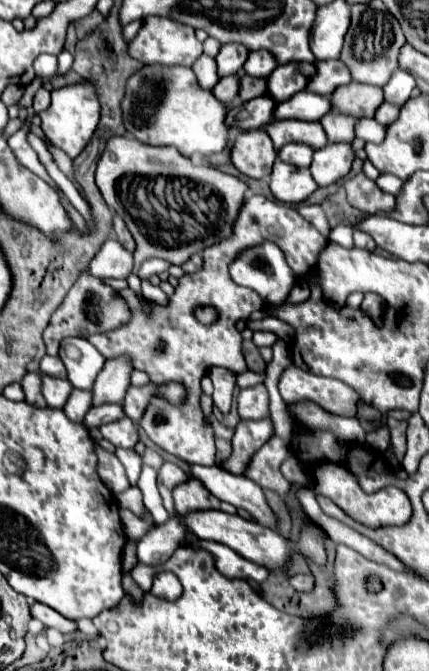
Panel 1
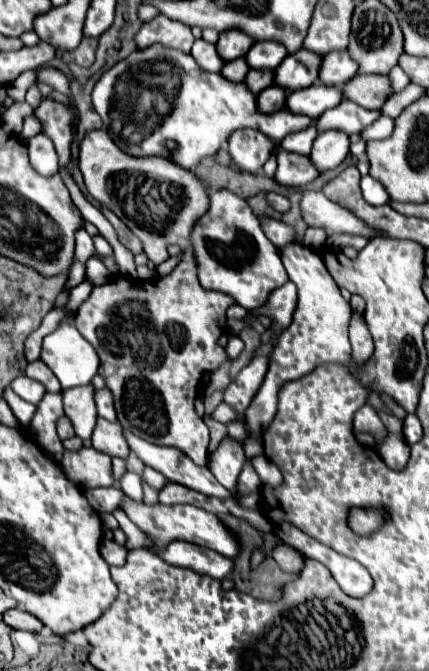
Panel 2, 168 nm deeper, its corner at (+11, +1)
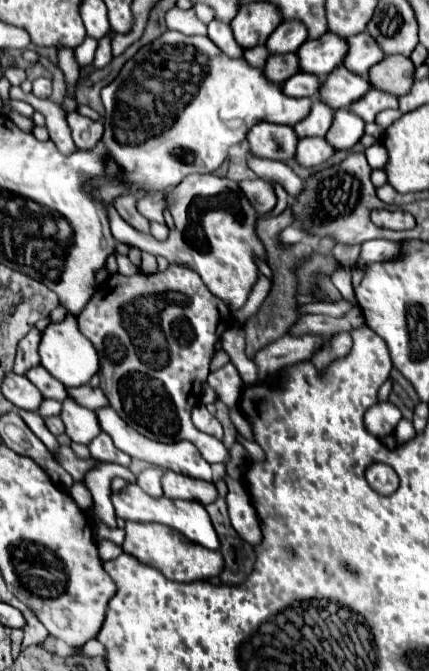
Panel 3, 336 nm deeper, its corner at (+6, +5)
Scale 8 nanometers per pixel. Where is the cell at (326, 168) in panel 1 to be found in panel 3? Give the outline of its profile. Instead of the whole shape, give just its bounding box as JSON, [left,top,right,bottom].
[325,110,363,150]

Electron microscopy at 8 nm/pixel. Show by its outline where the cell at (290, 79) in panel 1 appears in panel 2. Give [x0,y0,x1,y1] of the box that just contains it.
[276,48,322,90]

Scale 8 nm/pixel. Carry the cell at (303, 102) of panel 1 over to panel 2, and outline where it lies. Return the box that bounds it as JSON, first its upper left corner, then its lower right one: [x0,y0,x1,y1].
[288,82,344,120]

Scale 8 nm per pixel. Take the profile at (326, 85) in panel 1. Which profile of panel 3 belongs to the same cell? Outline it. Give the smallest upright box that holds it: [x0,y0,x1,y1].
[343,34,383,78]

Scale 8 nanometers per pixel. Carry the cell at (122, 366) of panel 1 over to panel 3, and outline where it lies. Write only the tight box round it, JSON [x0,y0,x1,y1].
[61,398,101,444]

